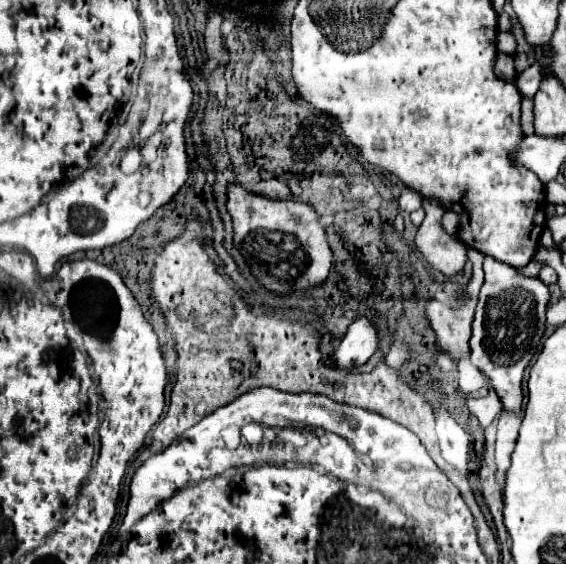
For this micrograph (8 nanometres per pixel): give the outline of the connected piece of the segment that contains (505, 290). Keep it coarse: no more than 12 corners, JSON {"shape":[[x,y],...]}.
{"shape":[[484,260],[472,362],[504,408],[544,334],[550,290]]}

